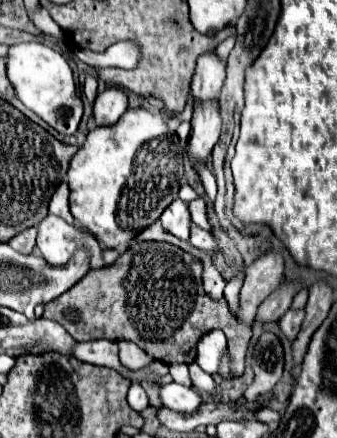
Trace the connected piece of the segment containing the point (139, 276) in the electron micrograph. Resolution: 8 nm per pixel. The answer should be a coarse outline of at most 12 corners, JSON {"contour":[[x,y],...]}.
{"contour":[[134,243],[44,317],[192,363],[212,329],[244,371],[252,331],[204,293],[202,263]]}

